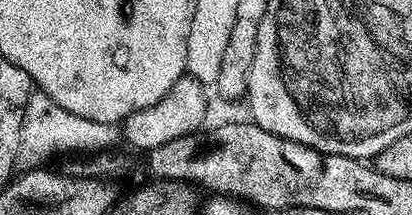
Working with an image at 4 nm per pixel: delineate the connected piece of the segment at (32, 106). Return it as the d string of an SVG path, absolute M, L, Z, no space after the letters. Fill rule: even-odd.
M32 90L29 101L23 110L21 125L21 151L26 155L47 155L50 151L87 151L97 153L111 149L115 142L120 142L121 131L114 123L89 121L89 117L77 117L69 109L61 109L53 97L44 91Z

